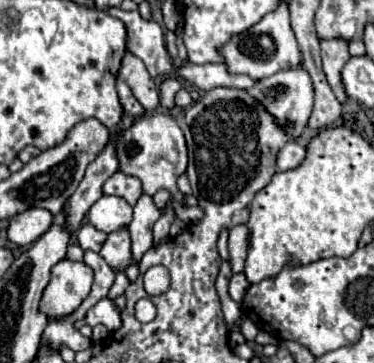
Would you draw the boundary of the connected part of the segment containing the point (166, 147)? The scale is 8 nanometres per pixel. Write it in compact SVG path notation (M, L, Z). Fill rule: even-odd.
M149 113L137 117L129 129L125 129L115 145L115 153L119 159L119 171L131 177L141 179L143 191L147 195L155 195L157 189L167 189L179 203L183 203L183 195L177 191L177 177L187 169L187 147L183 131L177 121L169 113Z

